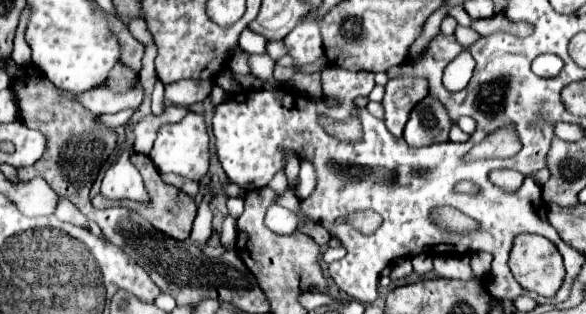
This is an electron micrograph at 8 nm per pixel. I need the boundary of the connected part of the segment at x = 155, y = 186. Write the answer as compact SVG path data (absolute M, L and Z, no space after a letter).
M132 154L132 156L130 156L130 162L132 162L132 164L138 168L138 172L142 174L144 186L146 186L146 190L148 190L148 194L150 194L150 202L148 202L148 206L136 204L136 202L130 202L130 204L126 204L126 206L136 208L156 230L160 230L160 232L164 232L164 234L168 234L168 236L172 236L172 238L176 238L176 240L186 240L186 238L190 236L190 232L192 232L192 222L194 222L194 218L196 218L196 212L198 212L198 206L196 206L194 198L190 198L190 196L184 194L182 190L178 190L178 188L166 184L166 182L160 178L160 172L156 170L154 162L152 162L148 156L144 156L144 154Z

